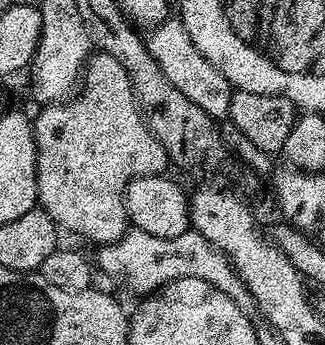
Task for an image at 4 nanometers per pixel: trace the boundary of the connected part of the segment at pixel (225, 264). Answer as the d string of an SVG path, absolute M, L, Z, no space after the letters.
M131 227L121 235L119 241L112 245L98 246L94 264L103 273L116 277L121 284L127 285L131 293L150 295L177 279L205 279L213 287L225 291L231 298L240 303L248 300L245 283L233 275L231 262L220 249L215 249L200 233L188 231L173 239L161 239L157 235L149 235L149 231Z

